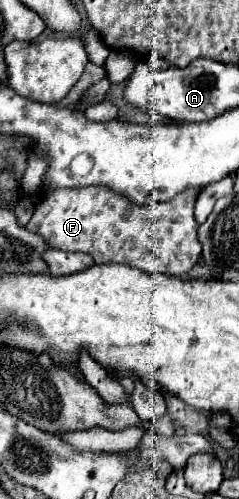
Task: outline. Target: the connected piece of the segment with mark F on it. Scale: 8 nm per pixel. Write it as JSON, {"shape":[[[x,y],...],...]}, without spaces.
{"shape":[[[104,186],[54,188],[38,202],[26,228],[48,238],[50,246],[58,250],[90,254],[96,264],[114,262],[146,272],[182,276],[194,268],[202,252],[196,238],[198,222],[194,220],[198,194],[198,190],[190,188],[158,204],[158,210],[148,210],[148,206],[132,204],[122,194]]]}

